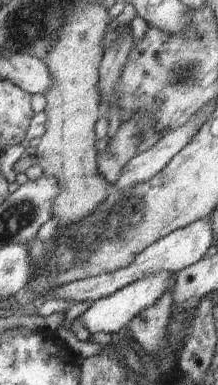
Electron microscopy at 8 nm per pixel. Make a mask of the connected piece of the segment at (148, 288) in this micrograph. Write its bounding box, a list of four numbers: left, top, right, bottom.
[76,272,173,335]

